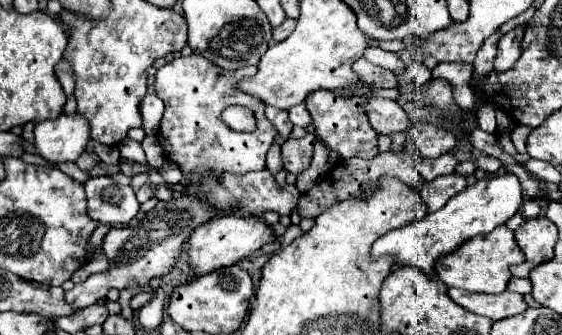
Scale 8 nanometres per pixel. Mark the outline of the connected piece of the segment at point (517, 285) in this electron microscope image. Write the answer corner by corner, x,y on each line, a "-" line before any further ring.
512,277
510,283
508,283
508,289
510,291
516,291
520,295
526,295
526,293
532,291
532,283
528,279
516,279
516,277

